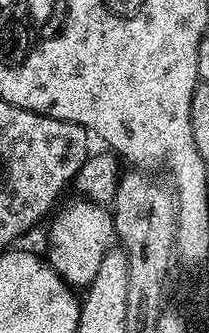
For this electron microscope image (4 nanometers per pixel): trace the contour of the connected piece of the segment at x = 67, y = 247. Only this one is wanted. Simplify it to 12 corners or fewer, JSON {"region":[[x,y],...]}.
{"region":[[60,205],[45,257],[86,288],[116,241],[106,205]]}

